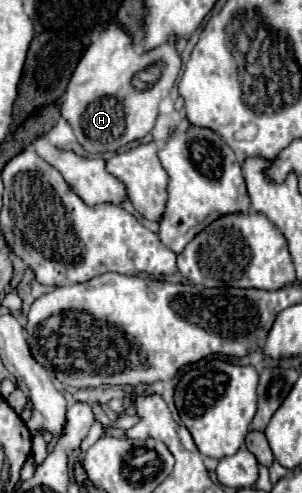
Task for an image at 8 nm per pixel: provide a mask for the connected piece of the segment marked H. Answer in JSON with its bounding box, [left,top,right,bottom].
[61,23,181,154]

